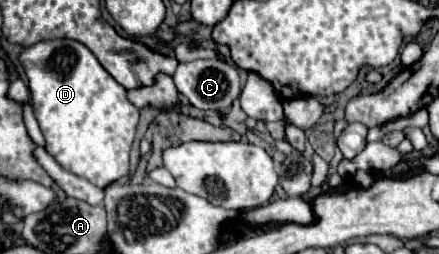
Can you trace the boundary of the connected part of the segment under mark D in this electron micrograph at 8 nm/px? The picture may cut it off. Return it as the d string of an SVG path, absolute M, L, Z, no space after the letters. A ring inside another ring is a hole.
M49 39L29 45L21 51L19 61L29 79L33 95L33 113L45 137L45 151L69 173L105 189L129 173L129 151L139 123L139 109L127 99L127 91L97 61L97 57L79 41Z

